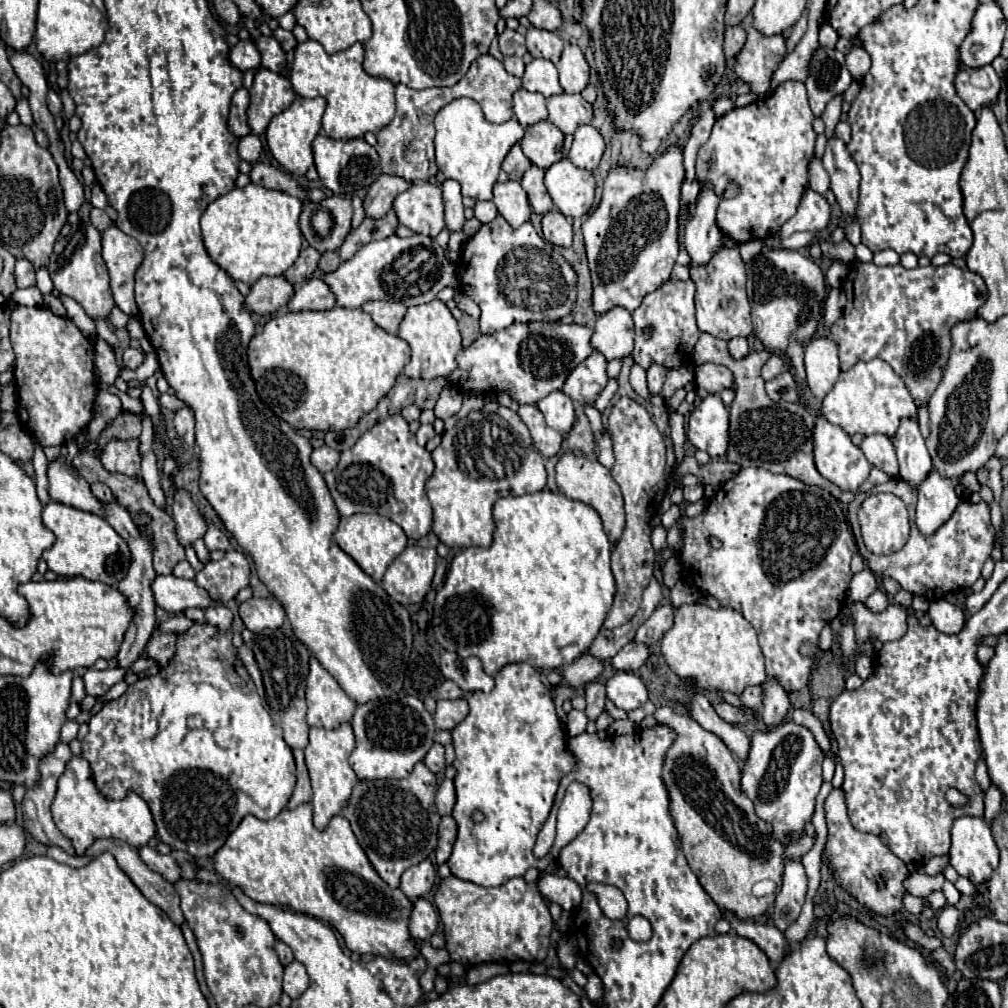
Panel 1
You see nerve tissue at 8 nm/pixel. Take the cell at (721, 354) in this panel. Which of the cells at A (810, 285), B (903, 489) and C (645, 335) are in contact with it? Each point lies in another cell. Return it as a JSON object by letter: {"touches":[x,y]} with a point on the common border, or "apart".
{"A":{"touches":[767,349]},"B":{"touches":[873,487]},"C":{"touches":[694,346]}}

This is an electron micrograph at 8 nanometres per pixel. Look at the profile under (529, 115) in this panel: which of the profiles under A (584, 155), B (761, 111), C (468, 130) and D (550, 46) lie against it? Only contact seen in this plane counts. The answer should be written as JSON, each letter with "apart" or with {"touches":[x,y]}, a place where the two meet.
{"A":"apart","B":"apart","C":{"touches":[519,123]},"D":"apart"}

